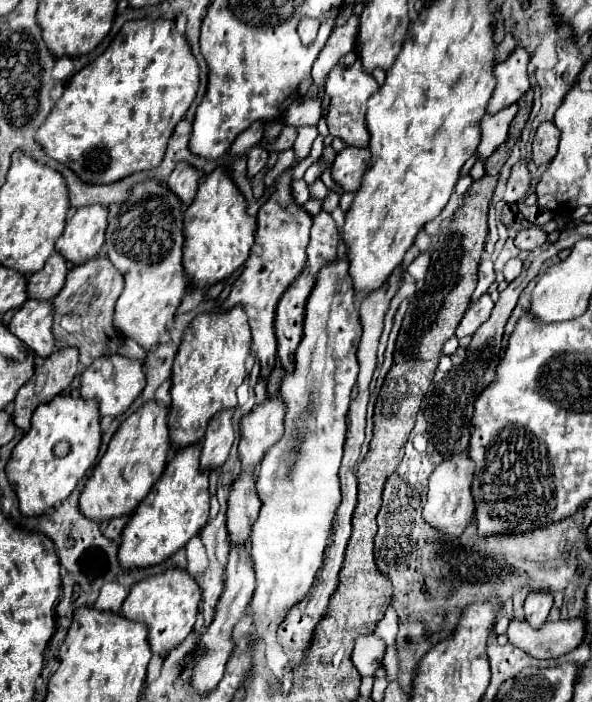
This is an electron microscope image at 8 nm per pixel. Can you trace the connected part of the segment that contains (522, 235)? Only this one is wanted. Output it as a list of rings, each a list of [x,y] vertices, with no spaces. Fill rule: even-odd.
[[[535,225],[529,229],[523,229],[517,233],[515,237],[515,247],[521,251],[533,251],[537,247],[541,247],[547,241],[547,233],[543,233],[541,229],[537,229]]]

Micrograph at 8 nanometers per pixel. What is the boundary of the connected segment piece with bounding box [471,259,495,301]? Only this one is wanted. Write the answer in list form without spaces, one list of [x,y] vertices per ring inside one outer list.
[[[483,259],[481,261],[481,265],[479,265],[479,283],[477,283],[477,287],[475,287],[475,291],[473,291],[473,297],[471,297],[471,301],[477,301],[487,289],[489,289],[489,285],[495,281],[495,271],[493,271],[493,261],[491,259]]]

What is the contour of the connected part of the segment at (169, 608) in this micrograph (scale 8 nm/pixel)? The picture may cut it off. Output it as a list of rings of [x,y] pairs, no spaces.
[[[169,569],[159,577],[149,577],[149,579],[137,583],[129,591],[129,595],[123,603],[123,617],[127,617],[129,621],[145,623],[147,631],[149,631],[147,641],[151,645],[151,653],[167,657],[193,631],[193,625],[197,621],[199,601],[201,601],[201,589],[187,575],[187,571]]]

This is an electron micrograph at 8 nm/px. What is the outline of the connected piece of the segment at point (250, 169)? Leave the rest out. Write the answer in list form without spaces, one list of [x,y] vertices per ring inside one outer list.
[[[253,145],[253,147],[251,147],[251,151],[249,151],[249,155],[247,155],[247,177],[249,177],[249,179],[255,177],[255,175],[265,167],[267,157],[269,157],[269,153],[263,151],[259,145]]]

